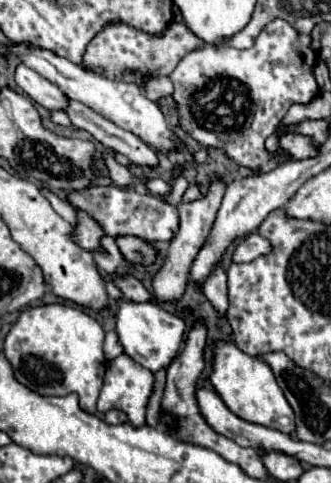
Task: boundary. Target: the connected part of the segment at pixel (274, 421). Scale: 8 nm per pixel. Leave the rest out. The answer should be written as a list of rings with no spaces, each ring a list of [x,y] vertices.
[[[215,341],[213,343],[213,371],[211,371],[209,379],[211,379],[217,395],[237,417],[241,417],[249,423],[277,429],[281,433],[295,431],[293,409],[287,403],[283,391],[279,389],[271,367],[261,357],[251,357],[251,355],[243,353],[231,341]]]

